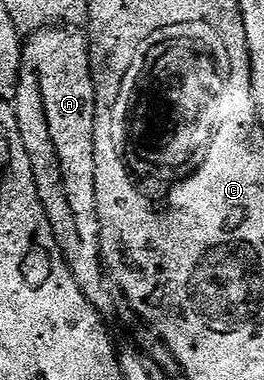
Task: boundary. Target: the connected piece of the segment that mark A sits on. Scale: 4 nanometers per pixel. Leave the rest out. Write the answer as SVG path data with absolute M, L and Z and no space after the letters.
M75 27L38 29L30 34L25 45L26 52L31 52L30 60L41 83L41 99L45 99L45 119L49 119L49 135L57 150L57 163L62 163L63 157L95 157L95 84L91 74L91 46L88 38L79 33L82 32Z

